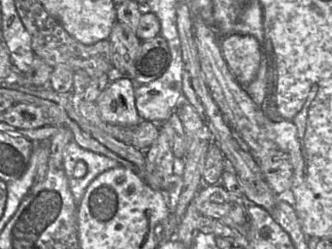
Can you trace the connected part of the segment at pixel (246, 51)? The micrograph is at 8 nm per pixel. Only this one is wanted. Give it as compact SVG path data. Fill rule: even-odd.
M231 33L219 40L226 64L241 86L248 85L260 67L263 43L246 34Z

